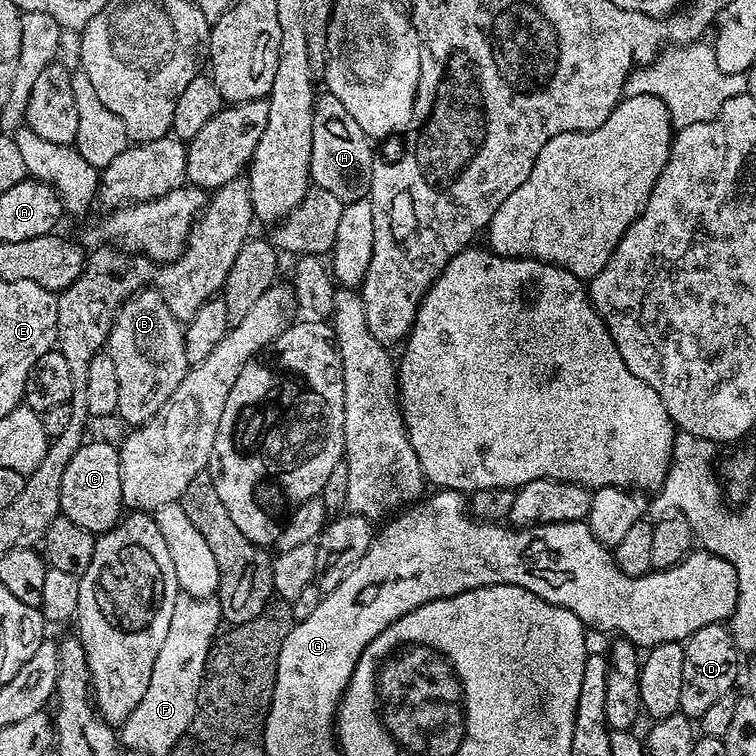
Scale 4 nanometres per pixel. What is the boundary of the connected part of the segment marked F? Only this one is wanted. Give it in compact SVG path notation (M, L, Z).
M180 595L174 606L174 618L170 618L170 631L166 633L166 638L162 641L162 650L158 650L158 658L154 661L154 674L150 674L150 686L146 690L146 695L142 697L142 702L138 702L134 714L130 714L130 718L126 718L122 726L123 735L124 732L128 735L130 743L136 744L139 740L145 740L148 744L164 747L173 743L174 734L183 731L189 717L192 716L192 701L196 691L196 682L200 677L200 668L206 666L212 649L212 641L216 639L221 628L219 599L203 600Z

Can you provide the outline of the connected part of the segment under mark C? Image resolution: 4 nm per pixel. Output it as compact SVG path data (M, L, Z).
M91 440L80 445L74 458L70 458L70 466L66 466L66 474L62 474L60 511L82 530L99 534L120 523L126 505L122 498L119 447L104 440Z

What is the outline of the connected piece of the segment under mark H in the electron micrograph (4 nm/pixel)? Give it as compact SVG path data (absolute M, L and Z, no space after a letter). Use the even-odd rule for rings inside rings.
M317 95L310 162L310 180L315 187L330 190L330 194L345 202L365 199L372 187L372 147L373 141L354 119L354 114L350 114L350 110L346 110L336 96Z

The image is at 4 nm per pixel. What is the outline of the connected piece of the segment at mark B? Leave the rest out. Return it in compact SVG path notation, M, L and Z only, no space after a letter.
M155 287L141 288L134 295L129 296L120 307L120 313L112 323L112 330L108 336L106 351L110 358L114 358L114 367L118 373L118 406L116 407L119 419L124 419L128 426L139 426L162 410L162 406L178 390L178 382L182 382L188 373L189 362L186 358L184 345L185 325L166 306L164 295Z

